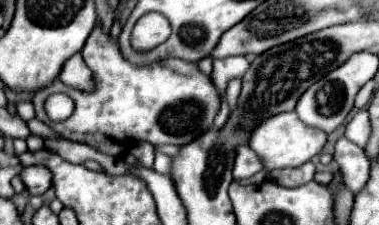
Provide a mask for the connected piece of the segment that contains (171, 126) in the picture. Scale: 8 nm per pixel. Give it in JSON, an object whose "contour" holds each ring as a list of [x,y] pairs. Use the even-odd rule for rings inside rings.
{"contour":[[[101,25],[93,29],[81,53],[95,75],[95,87],[91,91],[81,91],[55,79],[33,95],[37,119],[47,123],[59,135],[81,143],[85,143],[85,135],[103,135],[111,141],[133,139],[149,141],[151,145],[185,145],[199,137],[201,131],[211,129],[221,99],[211,79],[203,75],[197,65],[181,59],[167,59],[151,63],[153,67],[133,67],[121,57],[117,41],[111,41],[111,37],[101,31]],[[53,93],[67,93],[75,101],[75,113],[59,123],[49,121],[43,109],[45,99]]]}

